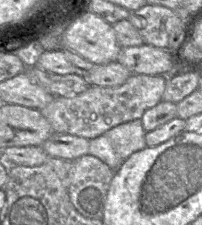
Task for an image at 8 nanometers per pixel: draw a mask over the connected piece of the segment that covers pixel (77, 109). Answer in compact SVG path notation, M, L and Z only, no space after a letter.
M132 74L122 85L116 87L102 87L90 85L84 92L74 96L54 96L54 99L42 109L43 116L49 121L54 133L68 133L89 140L102 136L110 129L122 123L141 119L150 108L162 101L167 77L161 75Z

